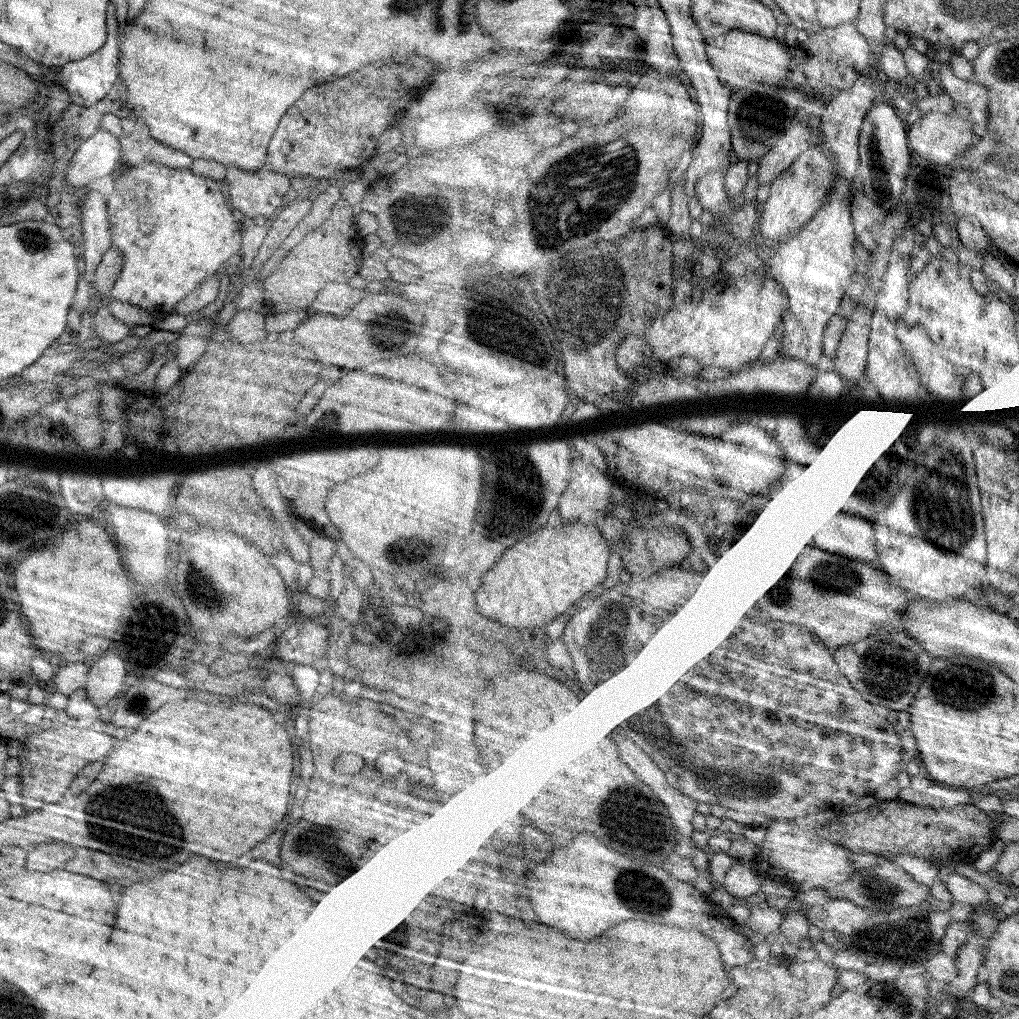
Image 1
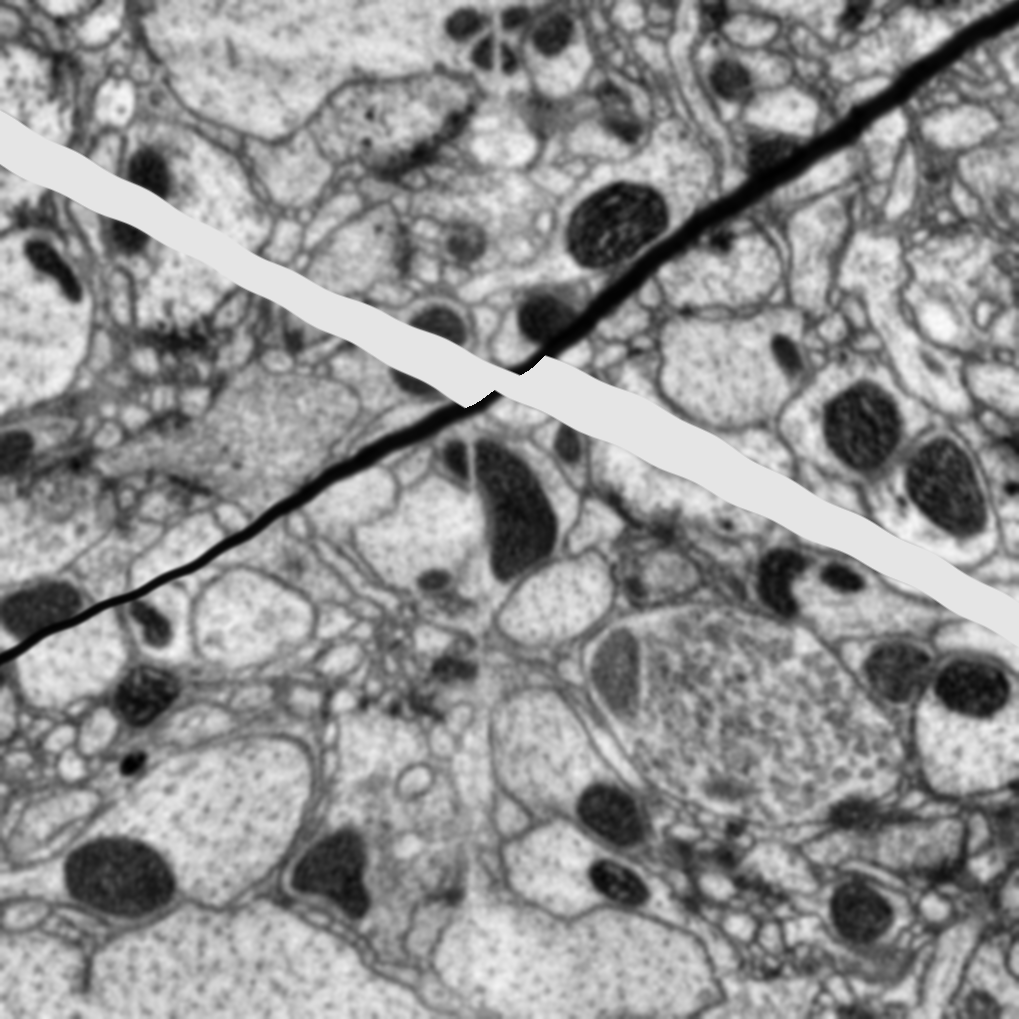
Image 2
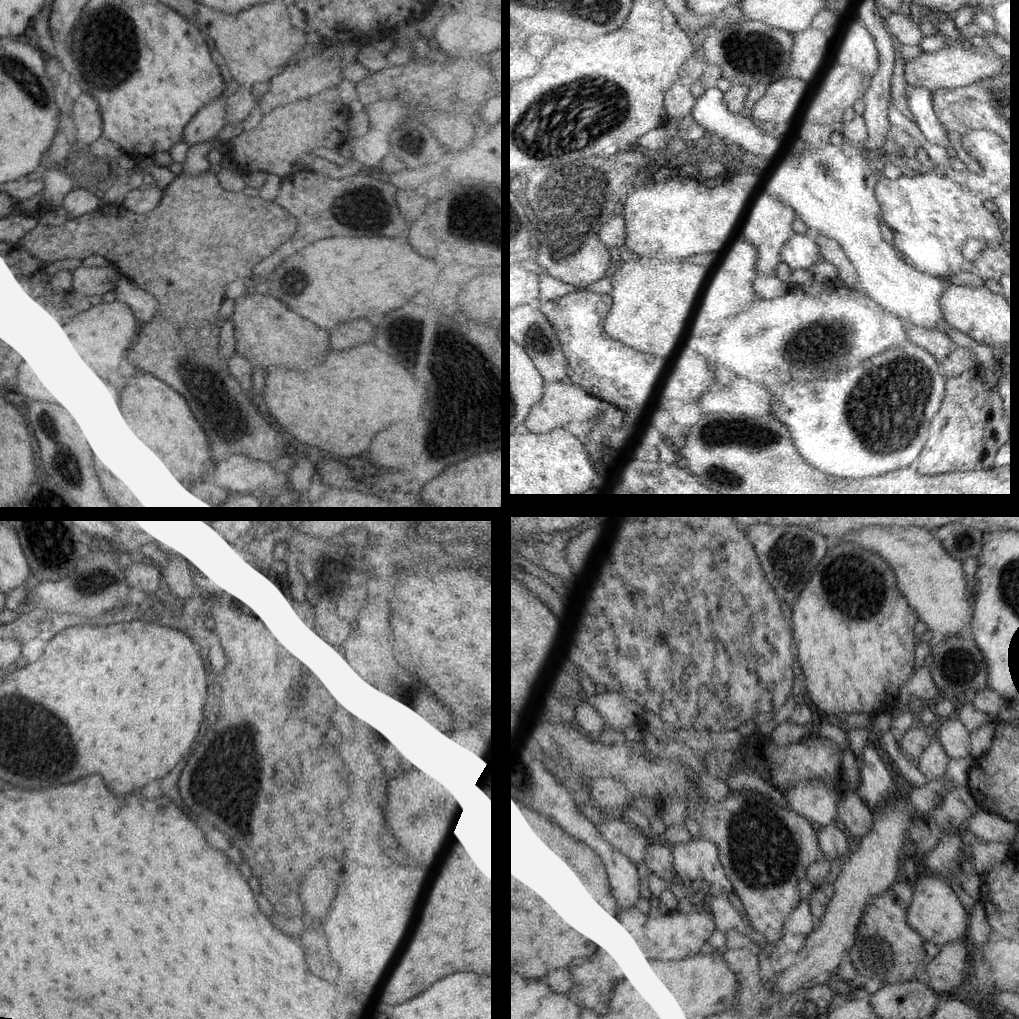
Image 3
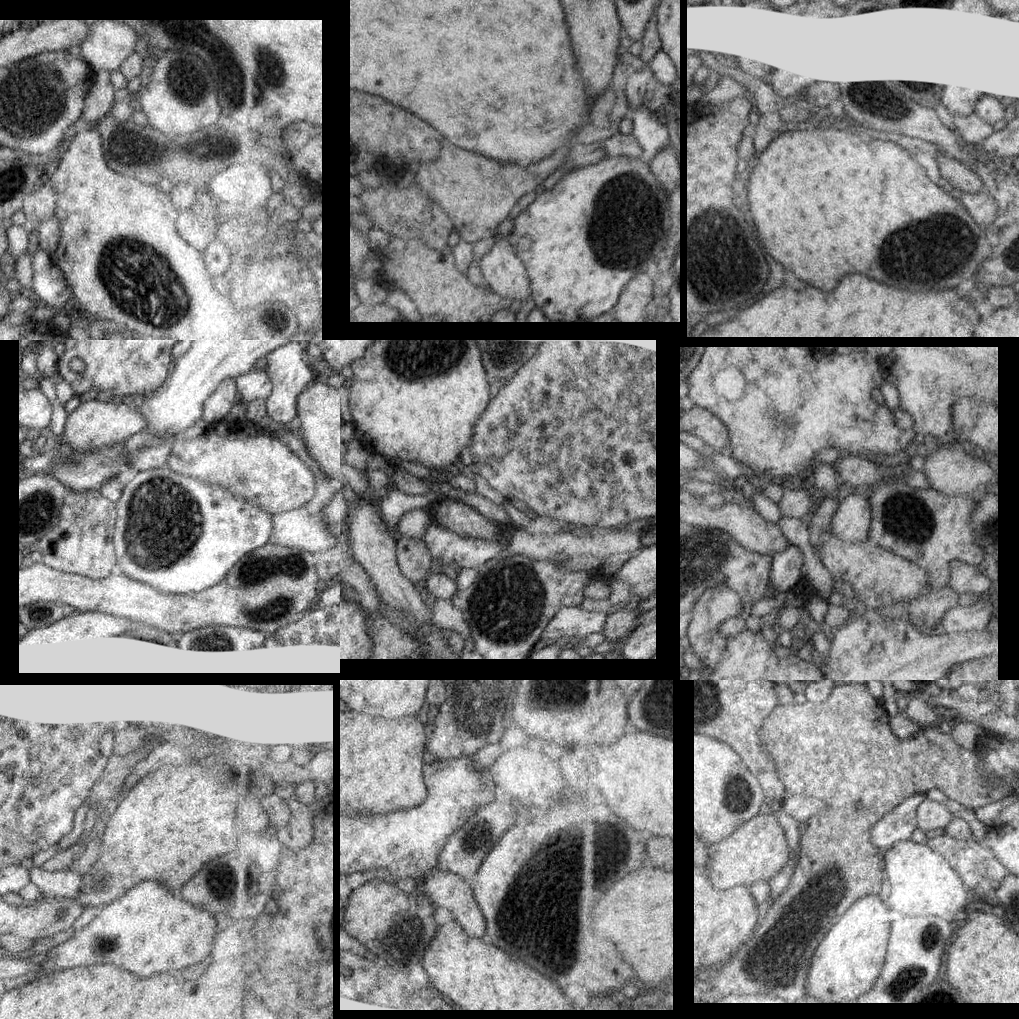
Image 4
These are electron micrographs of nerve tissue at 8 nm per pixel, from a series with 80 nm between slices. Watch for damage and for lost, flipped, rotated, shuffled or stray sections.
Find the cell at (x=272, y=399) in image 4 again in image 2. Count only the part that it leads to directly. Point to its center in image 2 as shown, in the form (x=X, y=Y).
(x=816, y=236)

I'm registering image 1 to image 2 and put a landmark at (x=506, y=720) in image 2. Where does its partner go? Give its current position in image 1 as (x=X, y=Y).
(x=485, y=702)

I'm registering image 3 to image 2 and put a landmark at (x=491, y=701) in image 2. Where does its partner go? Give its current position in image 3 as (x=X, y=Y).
(x=398, y=588)

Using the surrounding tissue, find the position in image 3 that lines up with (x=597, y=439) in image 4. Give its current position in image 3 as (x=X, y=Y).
(x=691, y=628)

